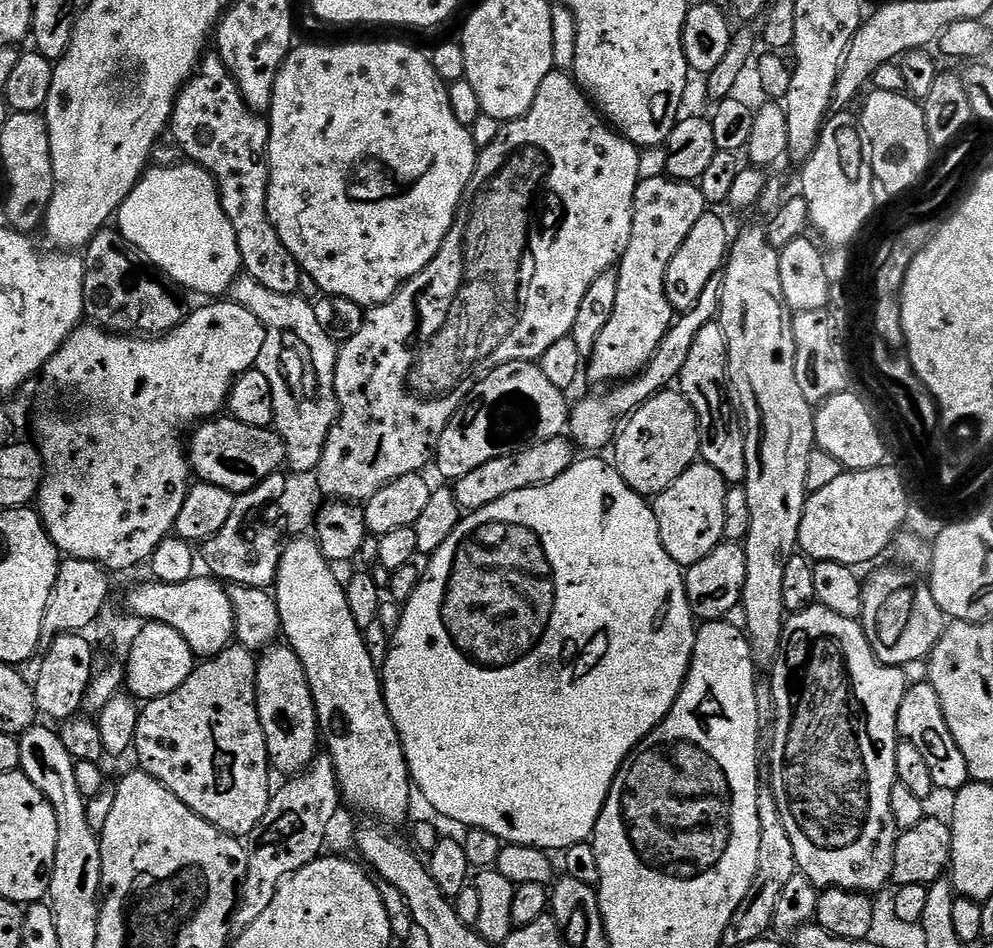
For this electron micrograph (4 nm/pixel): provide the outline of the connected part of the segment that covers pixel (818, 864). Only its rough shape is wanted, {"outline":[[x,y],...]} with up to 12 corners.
{"outline":[[784,621],[772,781],[817,889],[892,879],[905,669]]}

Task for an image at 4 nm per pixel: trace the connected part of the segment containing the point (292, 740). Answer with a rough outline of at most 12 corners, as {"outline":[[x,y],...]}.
{"outline":[[287,643],[259,653],[256,705],[271,767],[299,774],[322,740]]}

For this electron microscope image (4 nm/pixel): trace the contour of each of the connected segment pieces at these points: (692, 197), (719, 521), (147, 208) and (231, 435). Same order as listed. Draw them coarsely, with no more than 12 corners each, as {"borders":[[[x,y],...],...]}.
{"borders":[[[699,183],[636,188],[614,314],[586,360],[631,380],[674,323],[666,270],[705,211]],[[691,464],[655,497],[662,546],[676,564],[722,543],[729,487]],[[199,164],[149,167],[115,227],[181,289],[241,275],[234,226]],[[209,418],[186,455],[197,481],[234,494],[285,467],[272,428]]]}

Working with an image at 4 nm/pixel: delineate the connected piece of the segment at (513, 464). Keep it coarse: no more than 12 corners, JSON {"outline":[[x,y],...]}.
{"outline":[[559,436],[494,458],[455,481],[458,506],[482,510],[550,482],[574,463]]}

